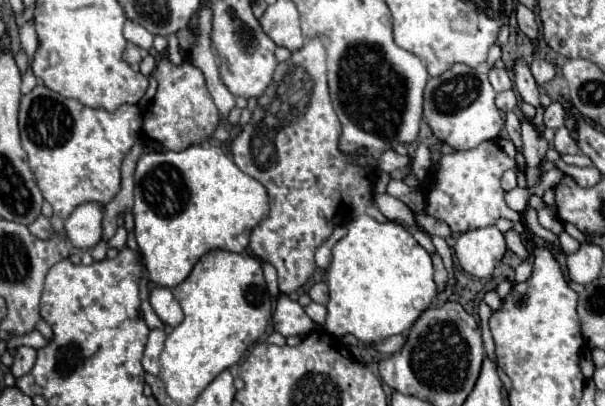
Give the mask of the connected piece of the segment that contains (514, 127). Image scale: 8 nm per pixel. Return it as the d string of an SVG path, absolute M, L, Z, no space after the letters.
M514 111L506 113L506 121L504 121L504 127L508 131L508 137L512 139L512 143L516 145L516 149L522 149L522 141L520 141L520 119Z

